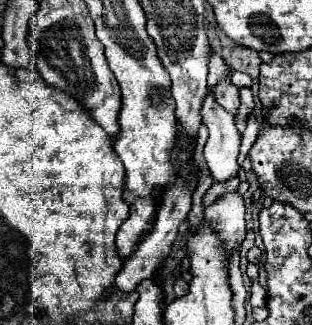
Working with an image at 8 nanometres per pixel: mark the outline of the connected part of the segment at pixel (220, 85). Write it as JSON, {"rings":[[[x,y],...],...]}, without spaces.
{"rings":[[[228,69],[228,71],[226,71],[226,79],[218,81],[212,91],[214,91],[216,103],[218,103],[220,107],[224,107],[226,111],[234,113],[234,111],[240,107],[240,95],[238,95],[238,87],[230,81],[230,75],[232,75],[232,71]]]}

